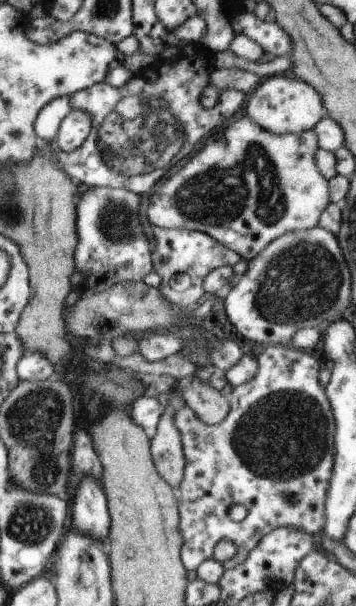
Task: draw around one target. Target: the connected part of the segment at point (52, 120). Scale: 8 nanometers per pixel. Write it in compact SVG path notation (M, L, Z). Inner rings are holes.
M70 96L56 98L39 111L34 122L34 130L42 142L54 142L61 121L71 112L69 98Z

